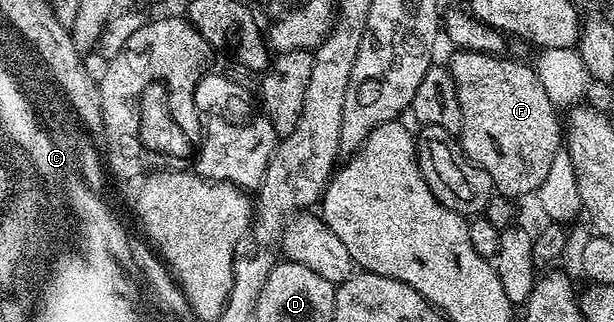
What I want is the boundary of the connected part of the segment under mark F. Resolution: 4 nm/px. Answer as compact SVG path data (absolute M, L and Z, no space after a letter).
M461 51L455 52L452 63L450 62L450 70L456 88L458 89L458 103L462 105L462 129L458 136L460 144L464 146L464 151L472 160L483 169L483 171L492 178L493 188L501 195L509 197L517 197L516 195L528 195L539 192L542 181L546 181L546 173L550 170L550 165L554 162L554 157L561 154L562 151L562 119L556 116L558 110L557 104L546 93L546 89L542 85L542 81L538 81L535 70L531 66L528 67L524 63L515 63L512 59L504 59L500 55L487 55L481 51Z

